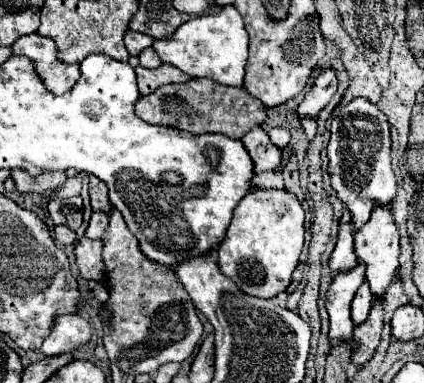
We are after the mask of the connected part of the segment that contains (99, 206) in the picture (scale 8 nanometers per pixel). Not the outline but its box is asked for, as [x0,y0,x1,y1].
[90,175,112,213]

